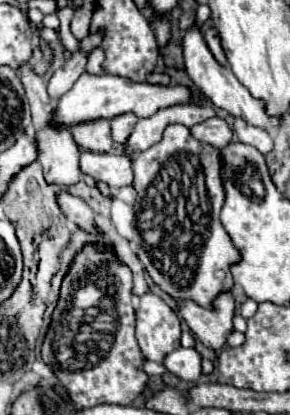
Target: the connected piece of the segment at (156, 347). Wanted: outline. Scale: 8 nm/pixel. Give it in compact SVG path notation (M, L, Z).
M156 294L140 298L136 318L136 340L148 360L162 362L164 356L180 346L180 318Z

